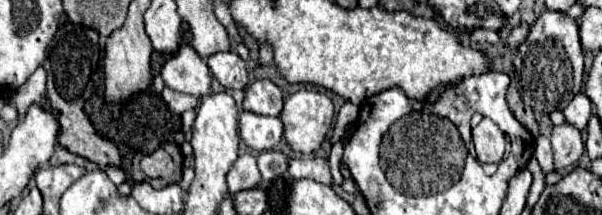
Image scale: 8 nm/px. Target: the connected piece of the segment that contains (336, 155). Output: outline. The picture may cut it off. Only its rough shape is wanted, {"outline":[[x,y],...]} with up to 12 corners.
{"outline":[[343,137],[333,145],[329,165],[337,185],[343,185],[341,159],[347,139]]}

